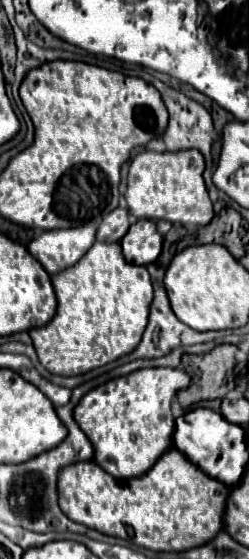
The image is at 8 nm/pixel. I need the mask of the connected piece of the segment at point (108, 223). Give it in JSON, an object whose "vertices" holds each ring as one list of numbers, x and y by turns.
{"vertices":[[123,208,113,210,111,214,107,214,103,218,103,222,99,224,97,230,97,240,99,242,121,242,121,238,125,236,125,232,129,230,129,220,127,220,129,212]]}

